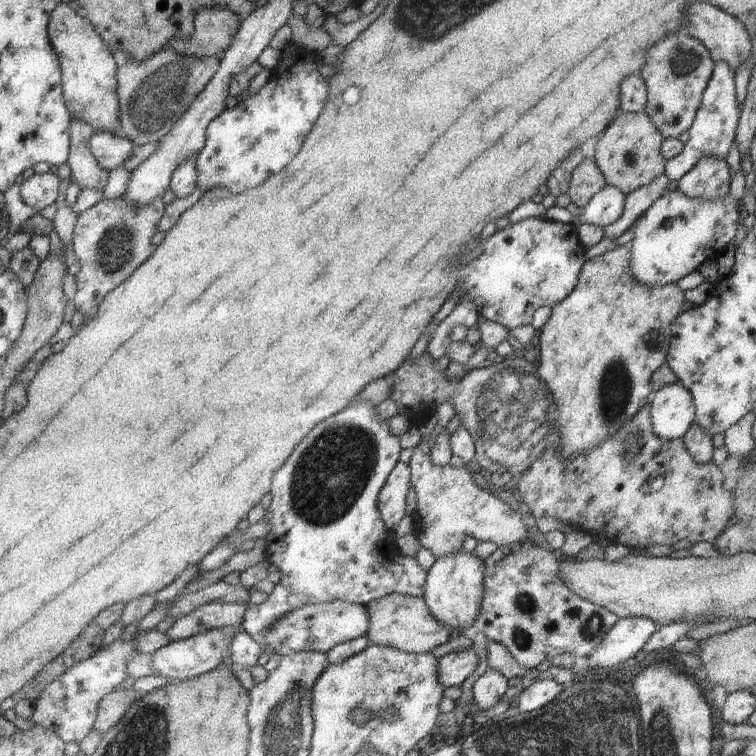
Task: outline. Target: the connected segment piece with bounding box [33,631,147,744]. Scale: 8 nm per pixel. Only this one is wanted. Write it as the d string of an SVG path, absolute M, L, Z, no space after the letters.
M134 631L133 637L129 639L118 638L111 645L104 646L92 658L70 669L62 677L57 678L47 686L46 693L36 703L36 710L33 722L43 726L45 730L53 731L65 743L76 742L80 744L95 729L97 721L97 708L101 700L117 691L119 686L129 679L127 664L135 659L139 653L137 650L136 638L144 631Z

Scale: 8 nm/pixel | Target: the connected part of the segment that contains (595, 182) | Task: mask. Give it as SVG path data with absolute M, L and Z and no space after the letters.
M595 158L588 159L573 171L568 195L573 203L584 208L591 202L593 196L607 185L606 175L602 173Z

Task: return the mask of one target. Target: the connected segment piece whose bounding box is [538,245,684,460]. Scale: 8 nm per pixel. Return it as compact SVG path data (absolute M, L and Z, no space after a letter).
M605 245L597 251L596 256L586 261L586 265L583 266L582 273L580 274L579 284L575 287L574 292L563 300L563 302L553 307L551 320L542 328L540 334L541 366L538 369L545 382L551 386L552 393L555 394L556 401L559 403L560 426L557 431L557 437L561 438L561 446L564 448L562 455L566 456L566 460L598 447L606 441L607 437L613 437L619 429L622 429L622 426L639 409L645 408L643 407L645 396L652 389L649 388L649 376L653 376L654 370L661 368L663 358L666 358L666 354L669 352L670 326L673 324L673 318L677 317L679 312L681 312L683 299L683 294L677 288L676 283L661 286L655 285L654 287L647 287L643 283L639 283L630 273L630 251L624 245L620 247Z

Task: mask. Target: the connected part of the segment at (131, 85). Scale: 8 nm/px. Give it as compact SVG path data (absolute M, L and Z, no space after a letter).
M169 47L141 62L141 66L137 62L139 60L129 60L125 66L118 68L119 102L122 107L122 134L134 146L143 146L149 142L159 143L174 130L175 124L219 73L221 59L217 56L193 58Z

